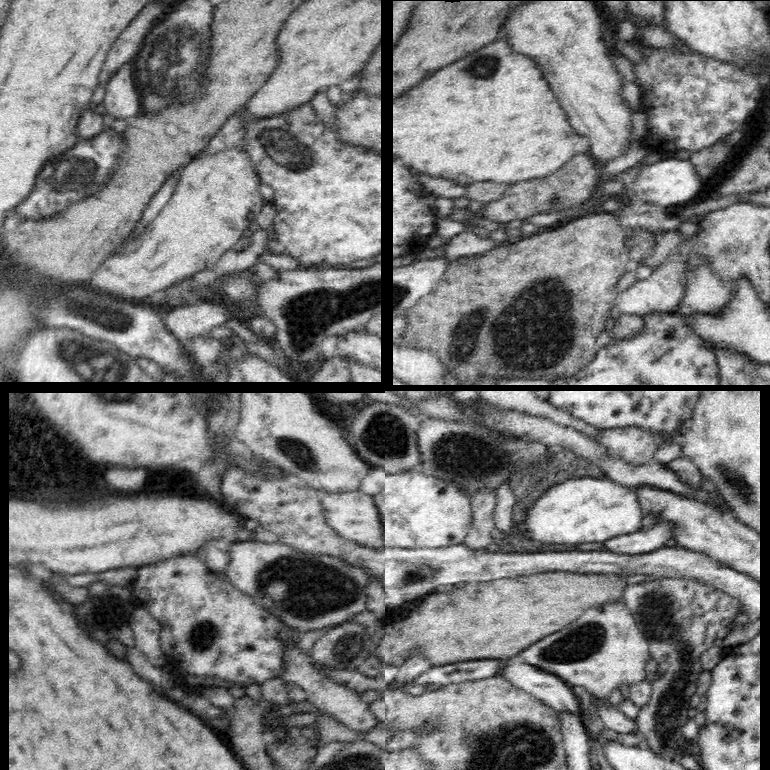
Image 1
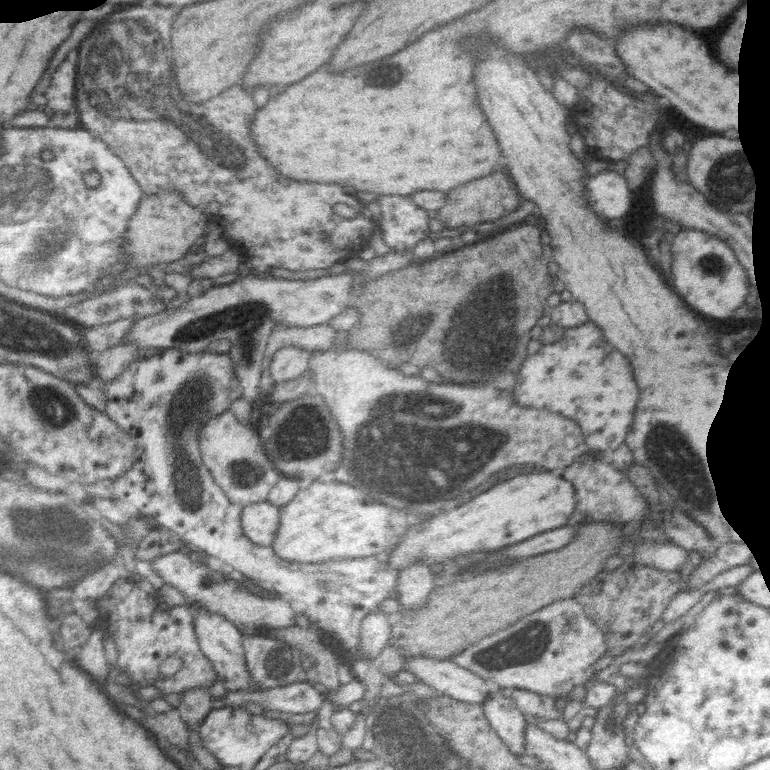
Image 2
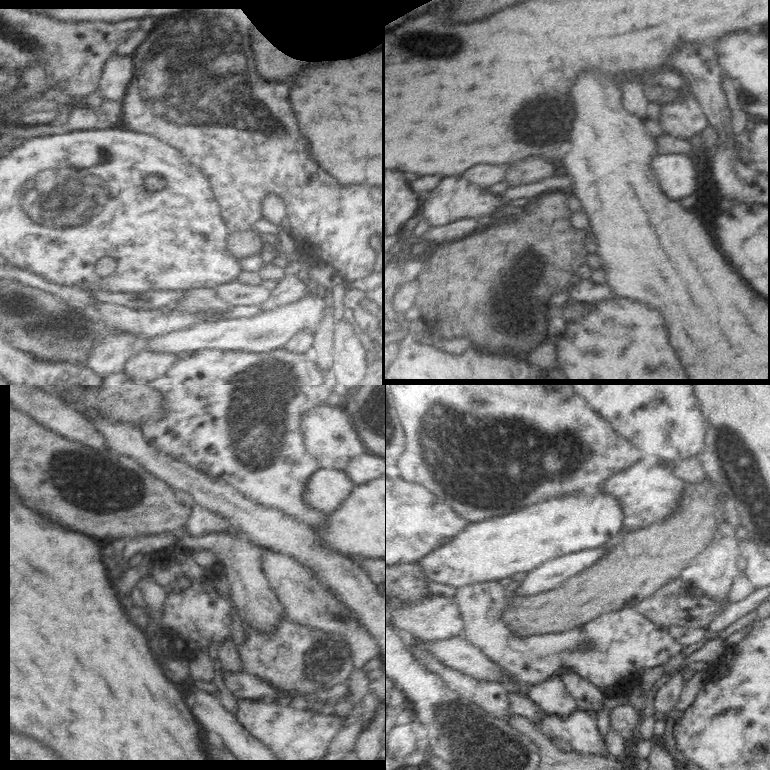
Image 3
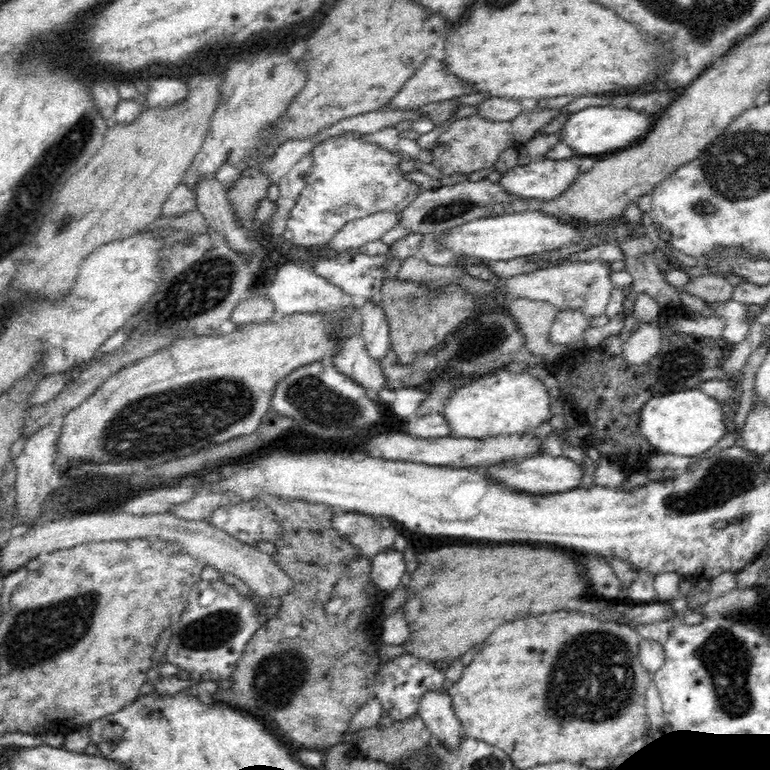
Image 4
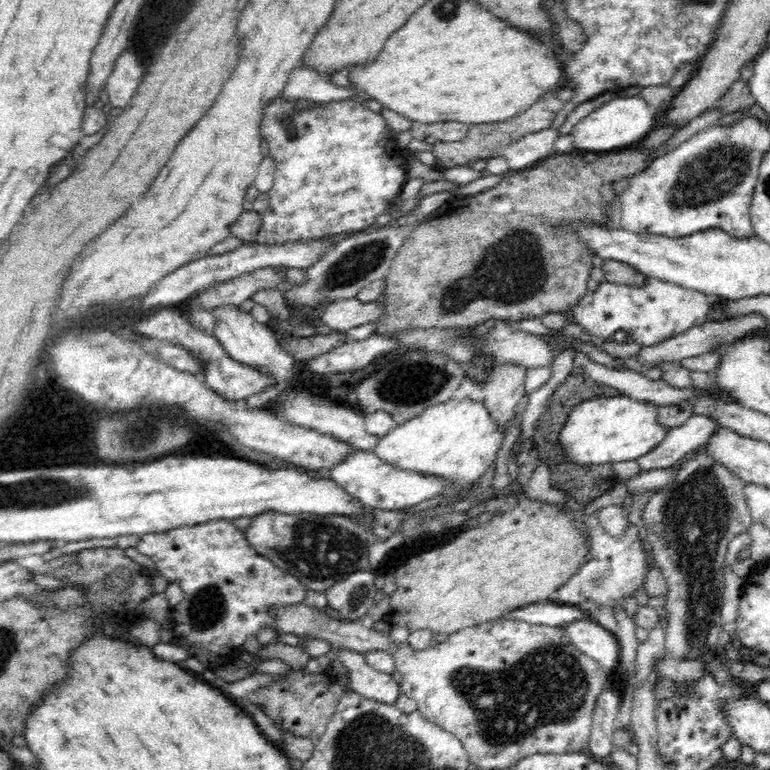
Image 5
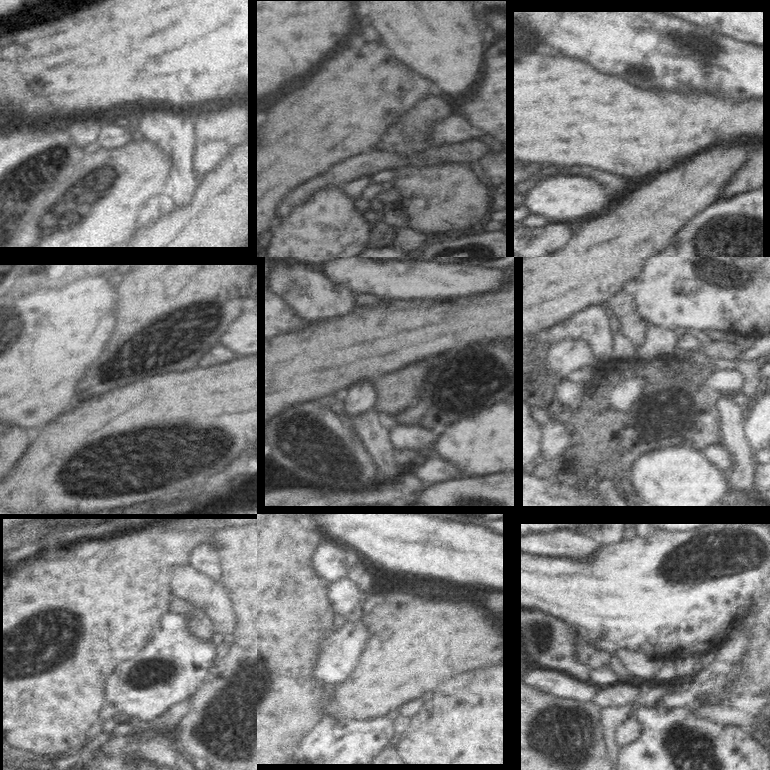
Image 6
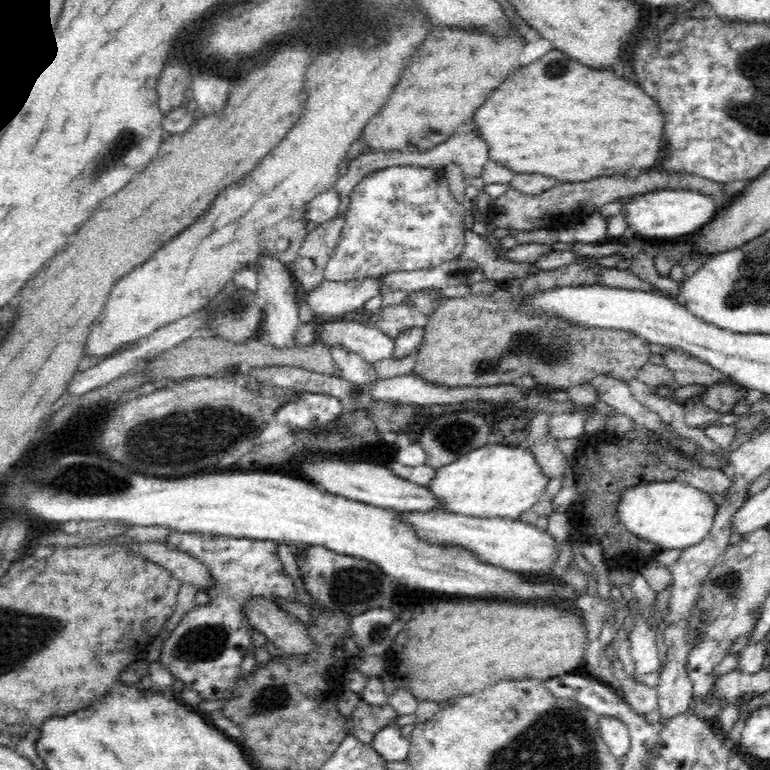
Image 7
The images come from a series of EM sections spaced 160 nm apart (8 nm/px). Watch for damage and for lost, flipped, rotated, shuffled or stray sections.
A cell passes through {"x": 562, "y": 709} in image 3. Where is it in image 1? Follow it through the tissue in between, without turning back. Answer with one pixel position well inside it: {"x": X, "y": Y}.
{"x": 574, "y": 732}

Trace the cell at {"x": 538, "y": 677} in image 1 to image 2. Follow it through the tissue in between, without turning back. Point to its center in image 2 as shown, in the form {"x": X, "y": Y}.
{"x": 441, "y": 675}

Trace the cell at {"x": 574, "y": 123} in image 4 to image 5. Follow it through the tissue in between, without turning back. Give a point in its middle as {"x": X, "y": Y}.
{"x": 623, "y": 123}

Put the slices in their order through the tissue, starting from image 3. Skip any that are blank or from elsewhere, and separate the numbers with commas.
3, 2, 1, 5, 7, 4, 6

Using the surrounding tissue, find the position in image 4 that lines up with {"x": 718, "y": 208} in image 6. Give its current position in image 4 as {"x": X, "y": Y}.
{"x": 734, "y": 125}

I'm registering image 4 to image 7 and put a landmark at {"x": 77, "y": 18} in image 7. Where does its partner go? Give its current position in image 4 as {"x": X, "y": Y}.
{"x": 10, "y": 19}

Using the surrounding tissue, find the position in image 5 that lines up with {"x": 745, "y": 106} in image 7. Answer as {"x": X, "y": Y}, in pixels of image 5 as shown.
{"x": 653, "y": 8}

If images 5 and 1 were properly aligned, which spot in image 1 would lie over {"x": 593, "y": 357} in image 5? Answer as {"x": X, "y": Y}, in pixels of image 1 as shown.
{"x": 586, "y": 435}

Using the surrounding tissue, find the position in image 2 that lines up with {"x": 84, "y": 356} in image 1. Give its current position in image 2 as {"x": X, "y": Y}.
{"x": 45, "y": 395}

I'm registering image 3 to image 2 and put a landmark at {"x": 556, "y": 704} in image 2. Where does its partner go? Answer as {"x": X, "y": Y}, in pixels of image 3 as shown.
{"x": 615, "y": 704}

